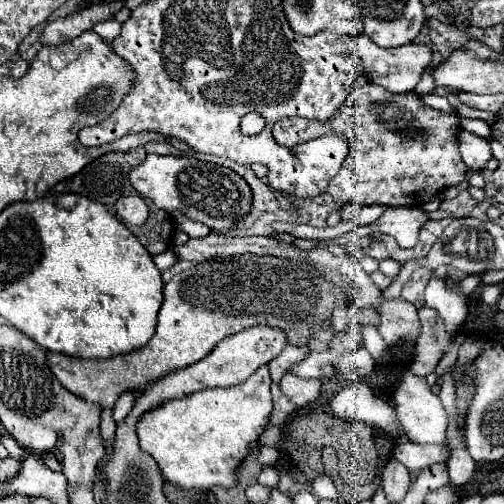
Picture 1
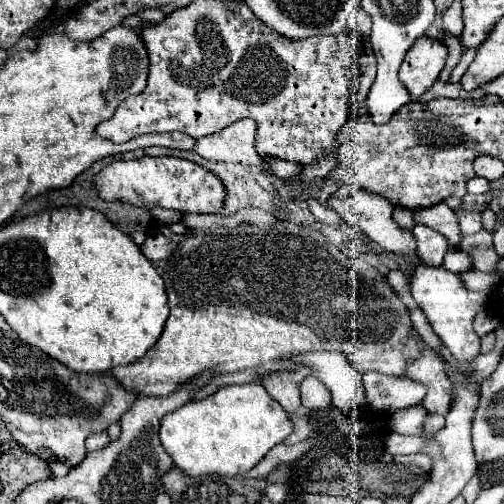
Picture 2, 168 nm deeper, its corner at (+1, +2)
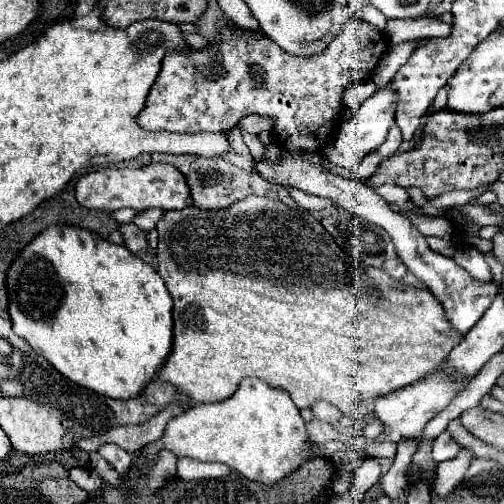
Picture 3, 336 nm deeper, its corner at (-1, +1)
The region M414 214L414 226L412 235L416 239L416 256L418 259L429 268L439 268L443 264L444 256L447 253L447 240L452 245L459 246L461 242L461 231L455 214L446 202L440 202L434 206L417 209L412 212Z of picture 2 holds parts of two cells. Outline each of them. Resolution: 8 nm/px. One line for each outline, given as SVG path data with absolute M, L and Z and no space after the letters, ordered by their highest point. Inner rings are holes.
M440 202L434 206L417 209L412 212L414 214L415 224L428 226L442 236L448 239L452 245L459 246L461 242L461 231L455 214L446 202Z
M416 224L411 231L416 239L416 256L418 259L429 268L441 267L447 253L445 237L422 224Z

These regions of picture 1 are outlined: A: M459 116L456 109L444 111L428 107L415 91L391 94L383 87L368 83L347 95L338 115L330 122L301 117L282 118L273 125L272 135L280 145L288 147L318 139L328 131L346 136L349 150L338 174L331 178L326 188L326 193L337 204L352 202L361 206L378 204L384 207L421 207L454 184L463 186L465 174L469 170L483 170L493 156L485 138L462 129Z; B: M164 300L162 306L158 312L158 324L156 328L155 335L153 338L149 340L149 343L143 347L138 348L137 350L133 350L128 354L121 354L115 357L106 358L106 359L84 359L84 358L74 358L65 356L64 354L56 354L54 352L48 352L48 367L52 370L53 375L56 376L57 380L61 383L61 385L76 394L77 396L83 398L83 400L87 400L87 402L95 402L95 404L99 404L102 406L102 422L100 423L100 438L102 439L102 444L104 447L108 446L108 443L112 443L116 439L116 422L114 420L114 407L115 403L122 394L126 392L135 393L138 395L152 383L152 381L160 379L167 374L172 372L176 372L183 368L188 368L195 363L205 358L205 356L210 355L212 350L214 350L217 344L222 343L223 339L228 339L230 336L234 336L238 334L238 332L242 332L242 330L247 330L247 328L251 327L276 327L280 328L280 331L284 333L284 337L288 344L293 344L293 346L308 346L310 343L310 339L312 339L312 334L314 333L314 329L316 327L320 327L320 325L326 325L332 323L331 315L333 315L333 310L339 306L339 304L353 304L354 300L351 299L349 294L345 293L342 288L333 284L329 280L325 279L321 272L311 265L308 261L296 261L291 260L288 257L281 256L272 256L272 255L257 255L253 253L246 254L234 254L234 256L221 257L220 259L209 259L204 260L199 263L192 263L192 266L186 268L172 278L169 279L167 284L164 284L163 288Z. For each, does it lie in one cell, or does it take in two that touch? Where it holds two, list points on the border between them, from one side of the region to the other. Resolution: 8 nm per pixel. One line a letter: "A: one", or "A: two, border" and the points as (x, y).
A: two, border (461, 128), (458, 131), (458, 151), (462, 161), (470, 169)
B: one

